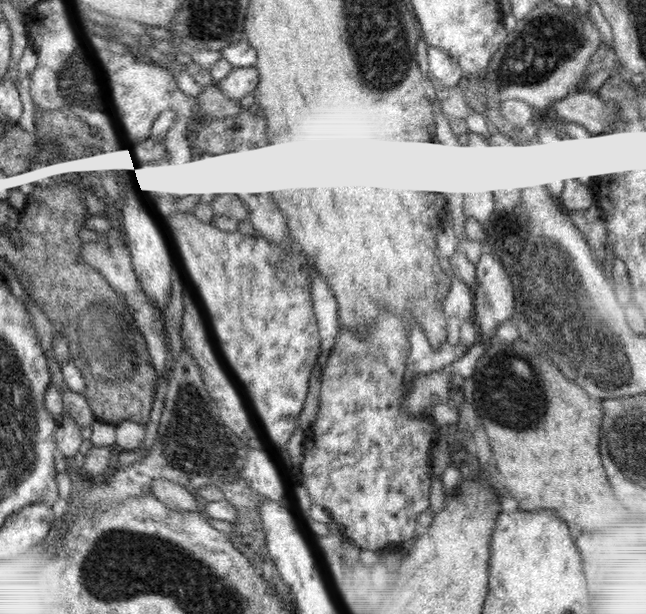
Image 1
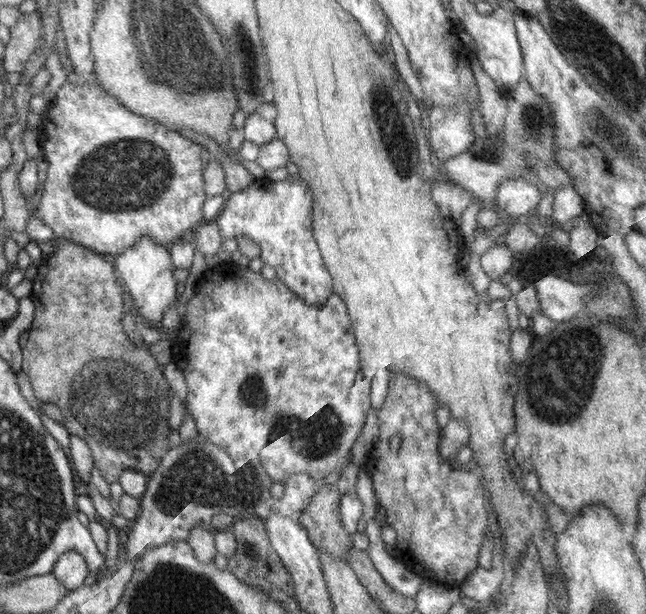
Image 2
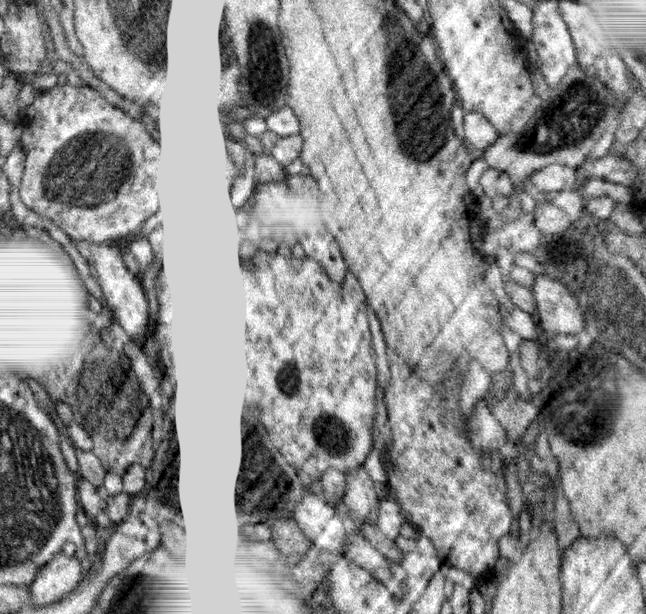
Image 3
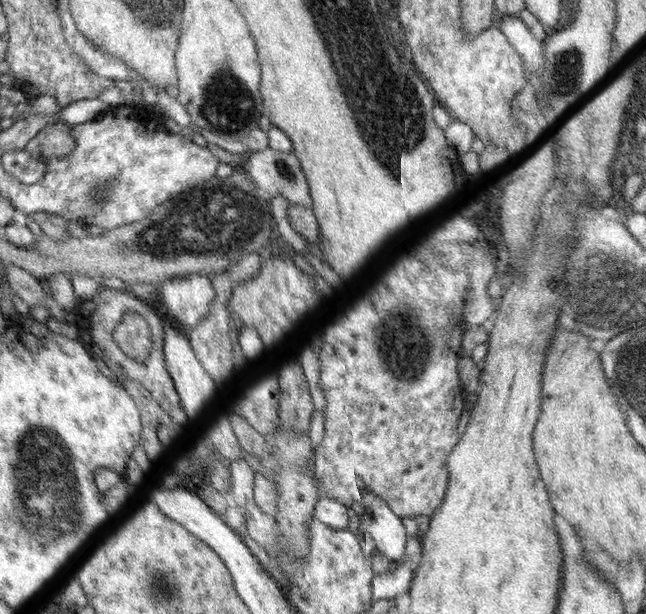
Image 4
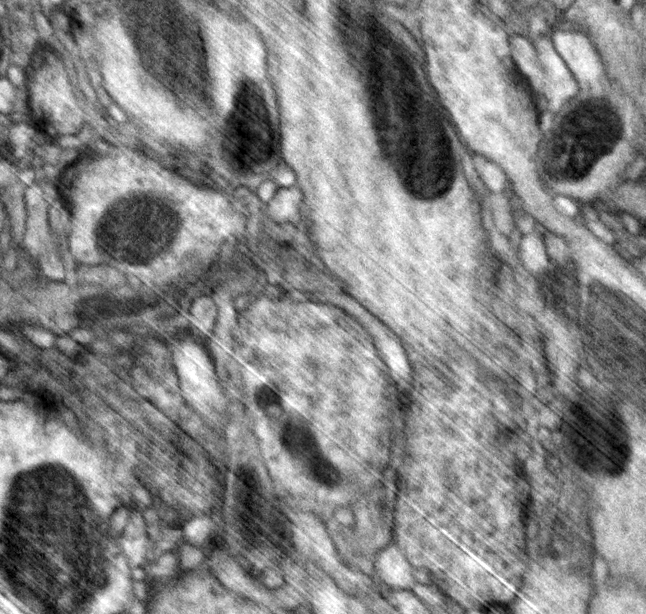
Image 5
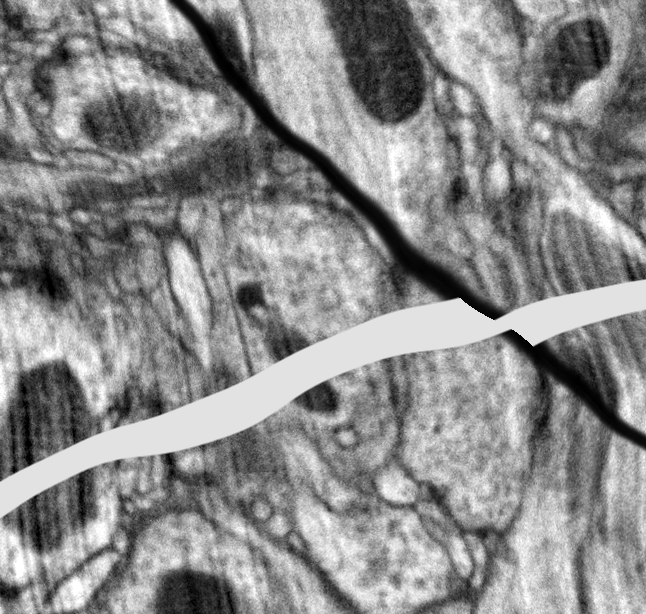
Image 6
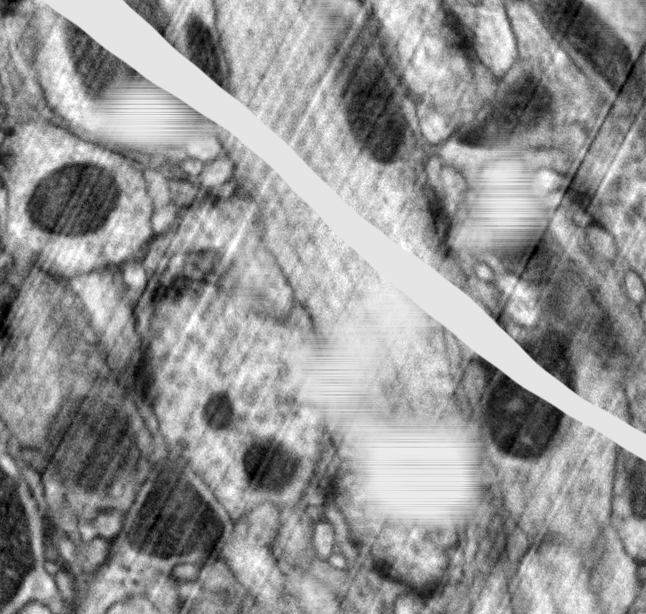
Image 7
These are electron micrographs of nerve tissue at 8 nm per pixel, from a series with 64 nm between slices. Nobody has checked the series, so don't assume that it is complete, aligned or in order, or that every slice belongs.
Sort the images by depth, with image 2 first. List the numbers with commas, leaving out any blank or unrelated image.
2, 7, 3, 1, 5, 6, 4

